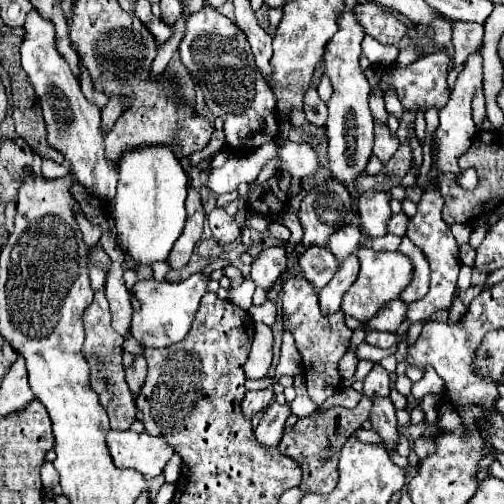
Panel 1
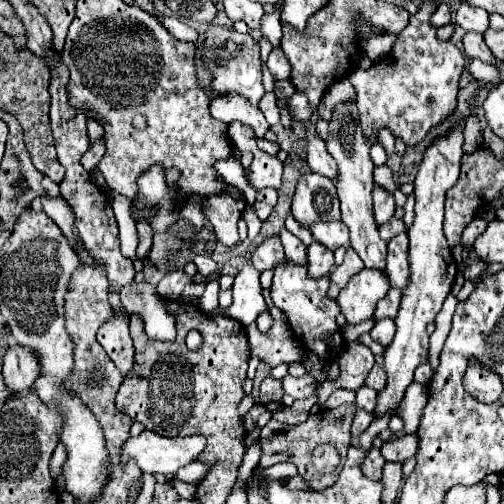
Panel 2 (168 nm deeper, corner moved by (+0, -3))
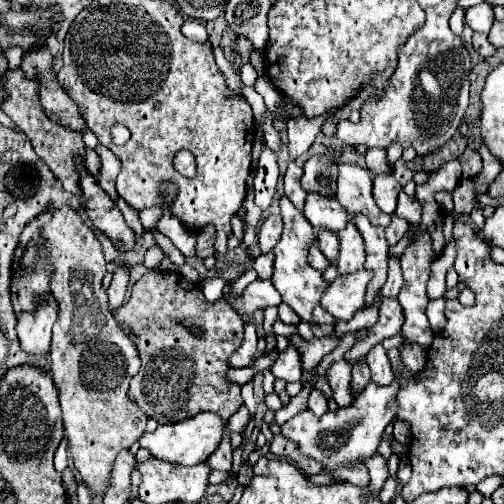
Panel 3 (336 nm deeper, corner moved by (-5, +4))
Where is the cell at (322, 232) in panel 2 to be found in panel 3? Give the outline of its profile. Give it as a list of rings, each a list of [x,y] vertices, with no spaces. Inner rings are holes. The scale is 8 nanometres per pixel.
[[[306,193],[302,213],[316,231],[328,229],[332,233],[338,233],[348,223],[346,209],[334,197],[322,197],[318,193]]]

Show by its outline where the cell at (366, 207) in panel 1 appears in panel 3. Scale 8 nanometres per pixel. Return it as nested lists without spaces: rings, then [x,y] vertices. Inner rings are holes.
[[[376,175],[374,177],[374,189],[372,189],[372,195],[374,195],[374,201],[376,205],[392,215],[396,211],[396,199],[398,199],[398,193],[400,193],[400,183],[392,177],[392,175]]]

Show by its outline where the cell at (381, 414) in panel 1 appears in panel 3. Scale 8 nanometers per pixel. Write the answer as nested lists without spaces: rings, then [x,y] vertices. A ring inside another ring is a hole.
[[[354,363],[352,365],[352,387],[356,395],[364,391],[364,387],[370,383],[370,369],[366,363]]]

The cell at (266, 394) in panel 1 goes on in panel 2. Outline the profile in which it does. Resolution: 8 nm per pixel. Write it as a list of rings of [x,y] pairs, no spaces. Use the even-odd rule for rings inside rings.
[[[265,378],[261,382],[261,396],[259,396],[259,402],[263,406],[267,406],[269,402],[281,402],[283,398],[283,386],[281,386],[281,380],[273,380],[273,378]]]

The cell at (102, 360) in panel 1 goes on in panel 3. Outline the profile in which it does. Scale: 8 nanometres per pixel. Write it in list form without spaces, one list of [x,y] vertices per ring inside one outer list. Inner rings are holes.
[[[64,205],[52,213],[52,219],[40,229],[40,237],[44,245],[40,245],[40,257],[52,263],[52,277],[50,277],[50,291],[60,303],[60,315],[54,323],[54,337],[50,347],[52,359],[52,379],[60,393],[60,407],[64,413],[64,433],[68,437],[68,449],[74,461],[74,467],[80,471],[84,483],[94,489],[98,495],[104,495],[108,487],[108,477],[114,465],[116,455],[122,449],[128,449],[136,439],[142,437],[146,429],[146,415],[138,409],[136,403],[128,399],[128,383],[140,369],[140,355],[138,349],[128,341],[124,333],[108,309],[108,297],[102,287],[102,277],[106,273],[104,255],[98,237],[90,231],[90,227],[80,219],[80,215],[70,207]]]

